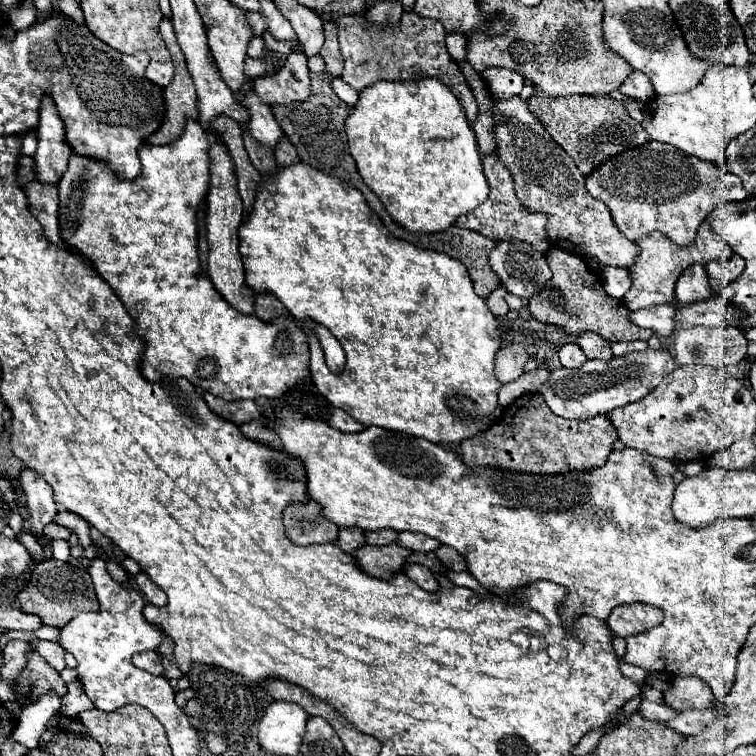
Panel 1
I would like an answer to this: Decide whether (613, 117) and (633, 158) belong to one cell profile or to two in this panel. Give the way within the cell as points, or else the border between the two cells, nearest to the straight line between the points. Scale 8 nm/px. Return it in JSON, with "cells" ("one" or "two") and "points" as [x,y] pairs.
{"cells":"two","points":[[585,178],[589,177],[596,169],[599,169],[608,159],[618,156],[628,149],[640,148],[651,140]]}

